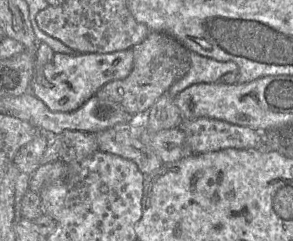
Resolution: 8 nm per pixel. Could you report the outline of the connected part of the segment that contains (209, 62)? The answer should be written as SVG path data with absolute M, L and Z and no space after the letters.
M190 51L191 66L183 78L175 82L169 89L171 96L198 83L216 83L228 72L238 72L238 66L233 61L221 62Z

